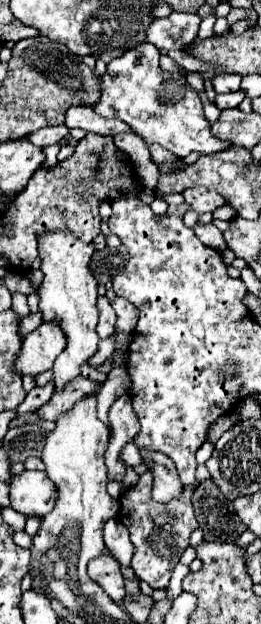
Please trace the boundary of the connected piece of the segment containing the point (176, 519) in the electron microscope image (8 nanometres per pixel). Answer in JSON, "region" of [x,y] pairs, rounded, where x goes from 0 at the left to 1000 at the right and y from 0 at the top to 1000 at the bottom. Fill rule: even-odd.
{"region":[[[552,756],[536,772],[460,795],[460,811],[467,811],[460,833],[490,846],[498,869],[513,872],[513,891],[498,904],[513,920],[529,923],[529,929],[567,933],[590,946],[628,946],[644,942],[667,907],[682,904],[697,885],[720,875],[728,853],[759,846],[736,804],[728,804],[743,785],[697,785],[697,795],[659,801],[651,808],[590,804],[575,795],[575,785],[582,785],[582,760]],[[636,821],[667,821],[667,827],[644,830]]]}

